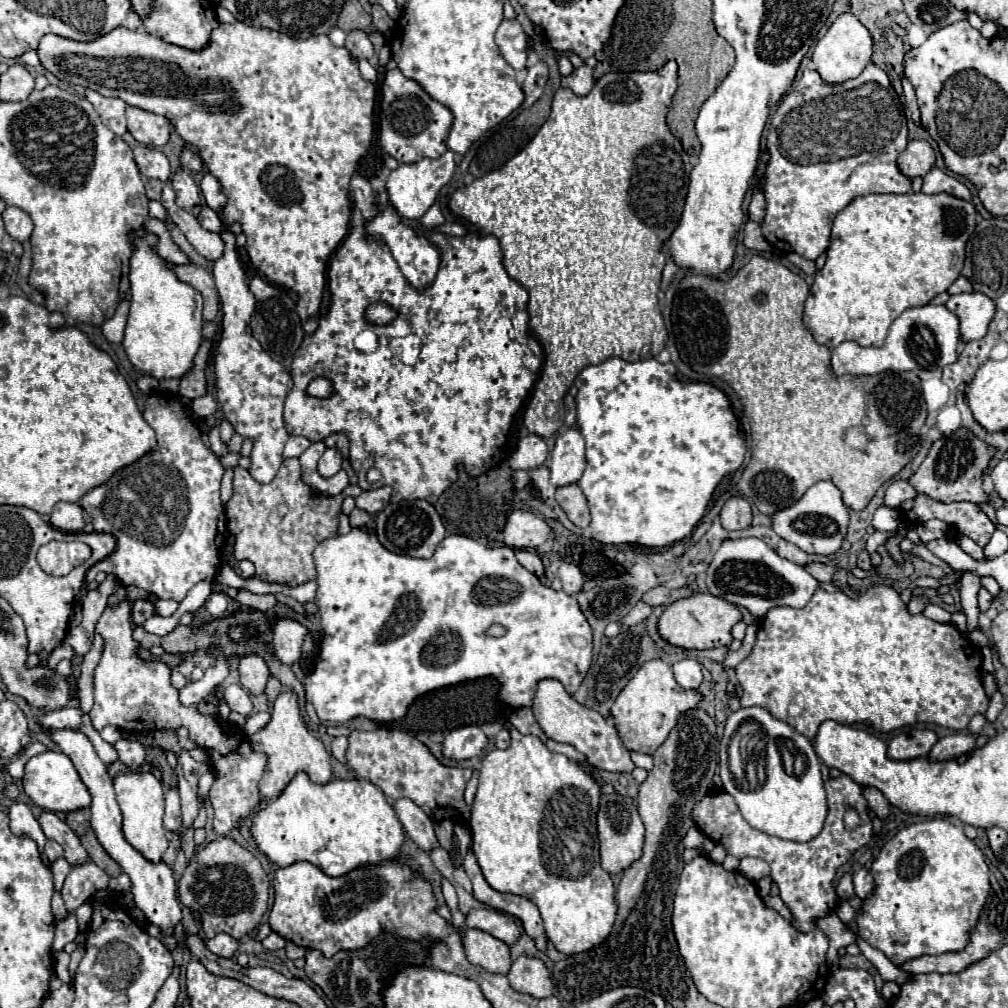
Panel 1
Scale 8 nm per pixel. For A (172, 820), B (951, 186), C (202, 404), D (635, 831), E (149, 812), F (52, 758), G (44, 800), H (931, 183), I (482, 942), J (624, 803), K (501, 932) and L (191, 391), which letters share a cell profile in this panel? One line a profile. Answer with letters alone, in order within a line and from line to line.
A
B H
C
D J
E
F G
I
K
L

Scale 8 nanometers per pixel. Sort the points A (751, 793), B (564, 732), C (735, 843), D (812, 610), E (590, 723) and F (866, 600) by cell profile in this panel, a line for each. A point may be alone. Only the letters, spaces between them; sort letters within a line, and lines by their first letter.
A
B E
C
D F

